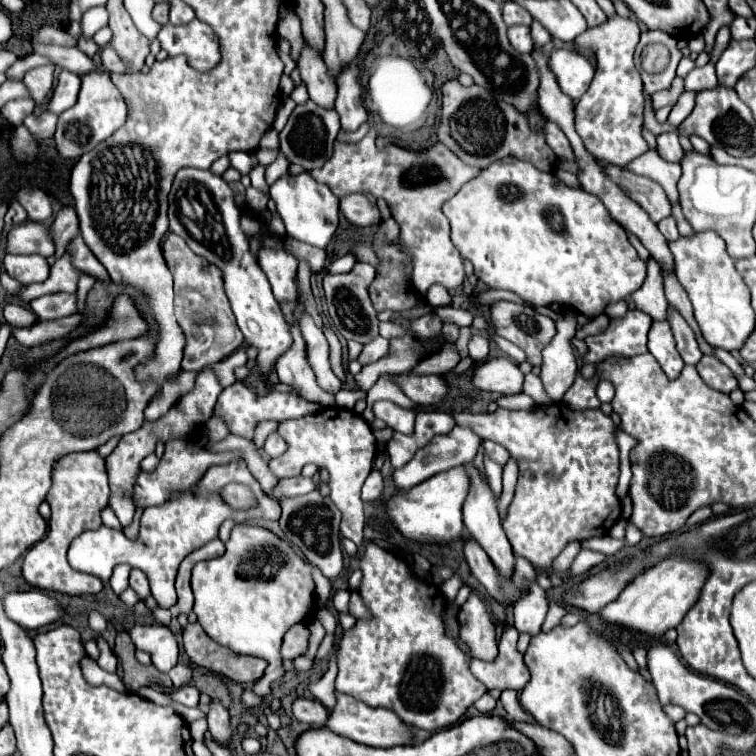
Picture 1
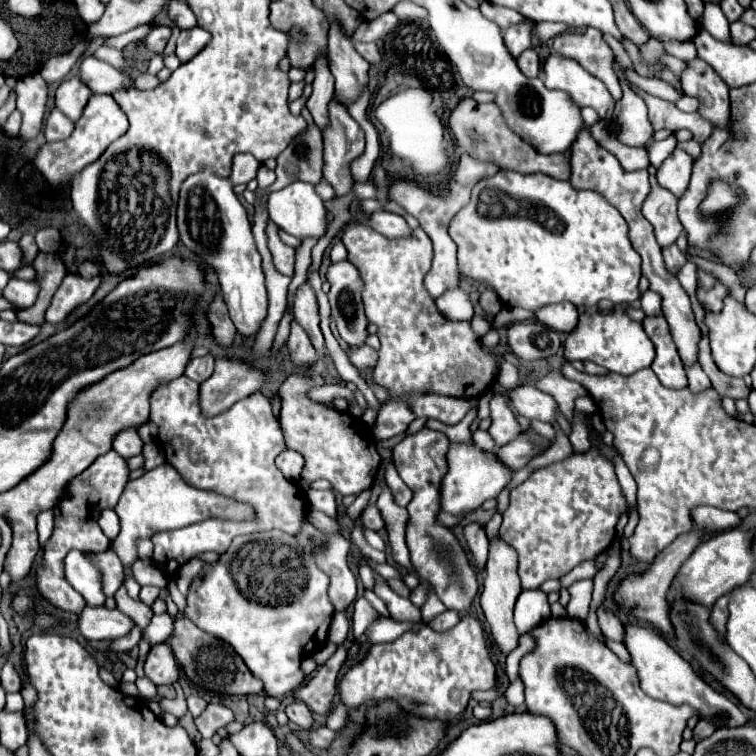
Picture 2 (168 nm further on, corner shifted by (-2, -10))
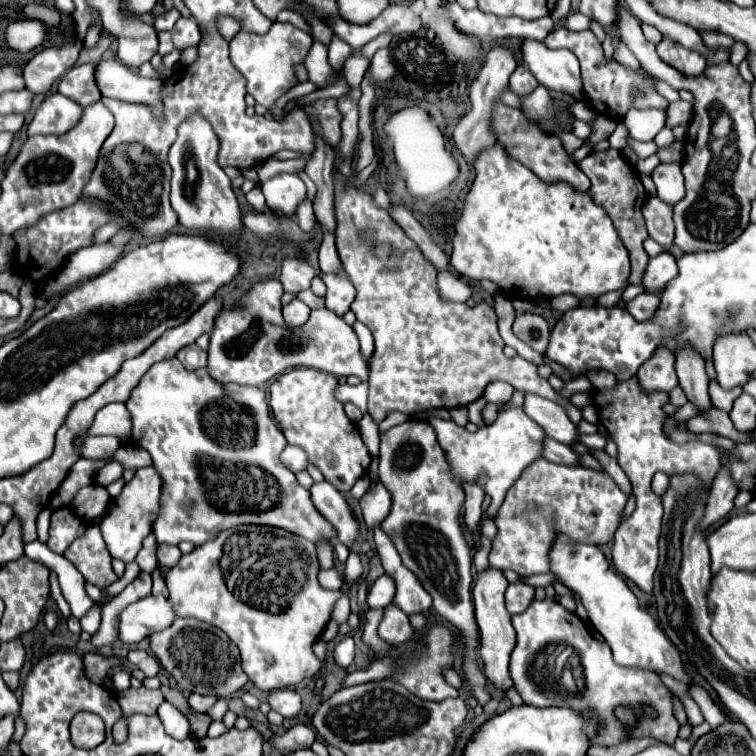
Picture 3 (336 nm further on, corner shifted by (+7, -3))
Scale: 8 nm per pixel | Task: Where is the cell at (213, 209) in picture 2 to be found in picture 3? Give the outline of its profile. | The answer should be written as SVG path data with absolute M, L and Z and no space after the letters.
M192 116L178 128L178 140L170 148L168 160L174 170L170 204L178 214L178 222L188 230L212 232L222 238L242 238L242 212L232 192L230 178L216 162L218 138L202 116Z

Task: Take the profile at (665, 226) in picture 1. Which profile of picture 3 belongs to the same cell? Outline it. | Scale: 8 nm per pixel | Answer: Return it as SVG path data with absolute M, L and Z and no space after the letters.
M660 252L658 256L650 258L650 264L646 268L642 286L646 290L652 288L664 288L674 276L678 274L678 266L676 266L676 258L670 252Z

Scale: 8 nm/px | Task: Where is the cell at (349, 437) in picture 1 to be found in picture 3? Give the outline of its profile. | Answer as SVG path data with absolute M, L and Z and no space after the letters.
M294 368L272 382L270 408L286 442L304 448L308 462L324 474L324 480L340 488L340 492L348 492L354 482L366 474L372 456L362 442L358 424L354 424L342 404L334 400L332 390L336 384L338 380L332 374L316 372L314 368Z

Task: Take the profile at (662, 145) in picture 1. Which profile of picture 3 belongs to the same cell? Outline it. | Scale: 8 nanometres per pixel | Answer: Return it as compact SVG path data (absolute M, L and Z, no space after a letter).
M678 162L658 164L652 172L652 180L658 188L658 196L664 202L676 204L680 196L684 196L684 176L682 176L682 166Z

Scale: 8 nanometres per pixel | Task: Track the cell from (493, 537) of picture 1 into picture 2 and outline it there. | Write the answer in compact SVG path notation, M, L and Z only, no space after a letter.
M495 539L489 545L489 559L485 565L483 585L485 585L485 589L481 593L481 609L483 609L485 619L489 623L491 637L497 643L499 651L503 655L509 655L519 645L519 633L517 633L515 623L513 623L513 605L515 605L515 601L523 589L521 589L519 575L517 575L517 553L509 545L505 545L503 539Z

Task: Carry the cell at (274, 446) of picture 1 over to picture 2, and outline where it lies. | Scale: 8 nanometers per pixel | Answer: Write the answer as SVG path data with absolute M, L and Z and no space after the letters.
M283 451L279 457L277 457L277 467L281 469L281 473L291 479L291 481L299 481L301 477L301 471L303 471L303 465L305 465L305 459L303 455L299 455L297 451Z

